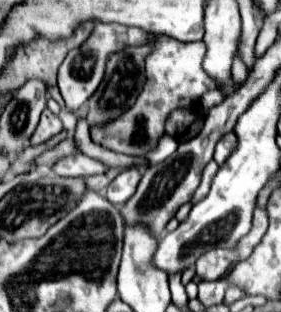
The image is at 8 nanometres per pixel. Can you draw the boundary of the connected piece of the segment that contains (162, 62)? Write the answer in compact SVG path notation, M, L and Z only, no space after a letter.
M159 36L159 40L151 42L151 46L153 46L153 52L147 56L147 66L145 66L147 80L145 80L143 92L137 96L137 102L127 112L123 112L117 120L109 122L107 126L91 128L91 138L97 144L101 144L109 150L121 152L121 154L129 154L129 156L143 156L145 152L155 148L157 140L165 134L165 118L169 116L169 112L173 112L175 108L195 108L199 98L207 90L217 88L217 84L205 74L205 70L201 66L203 56L205 56L205 42L179 42L179 40L169 38L169 36Z

